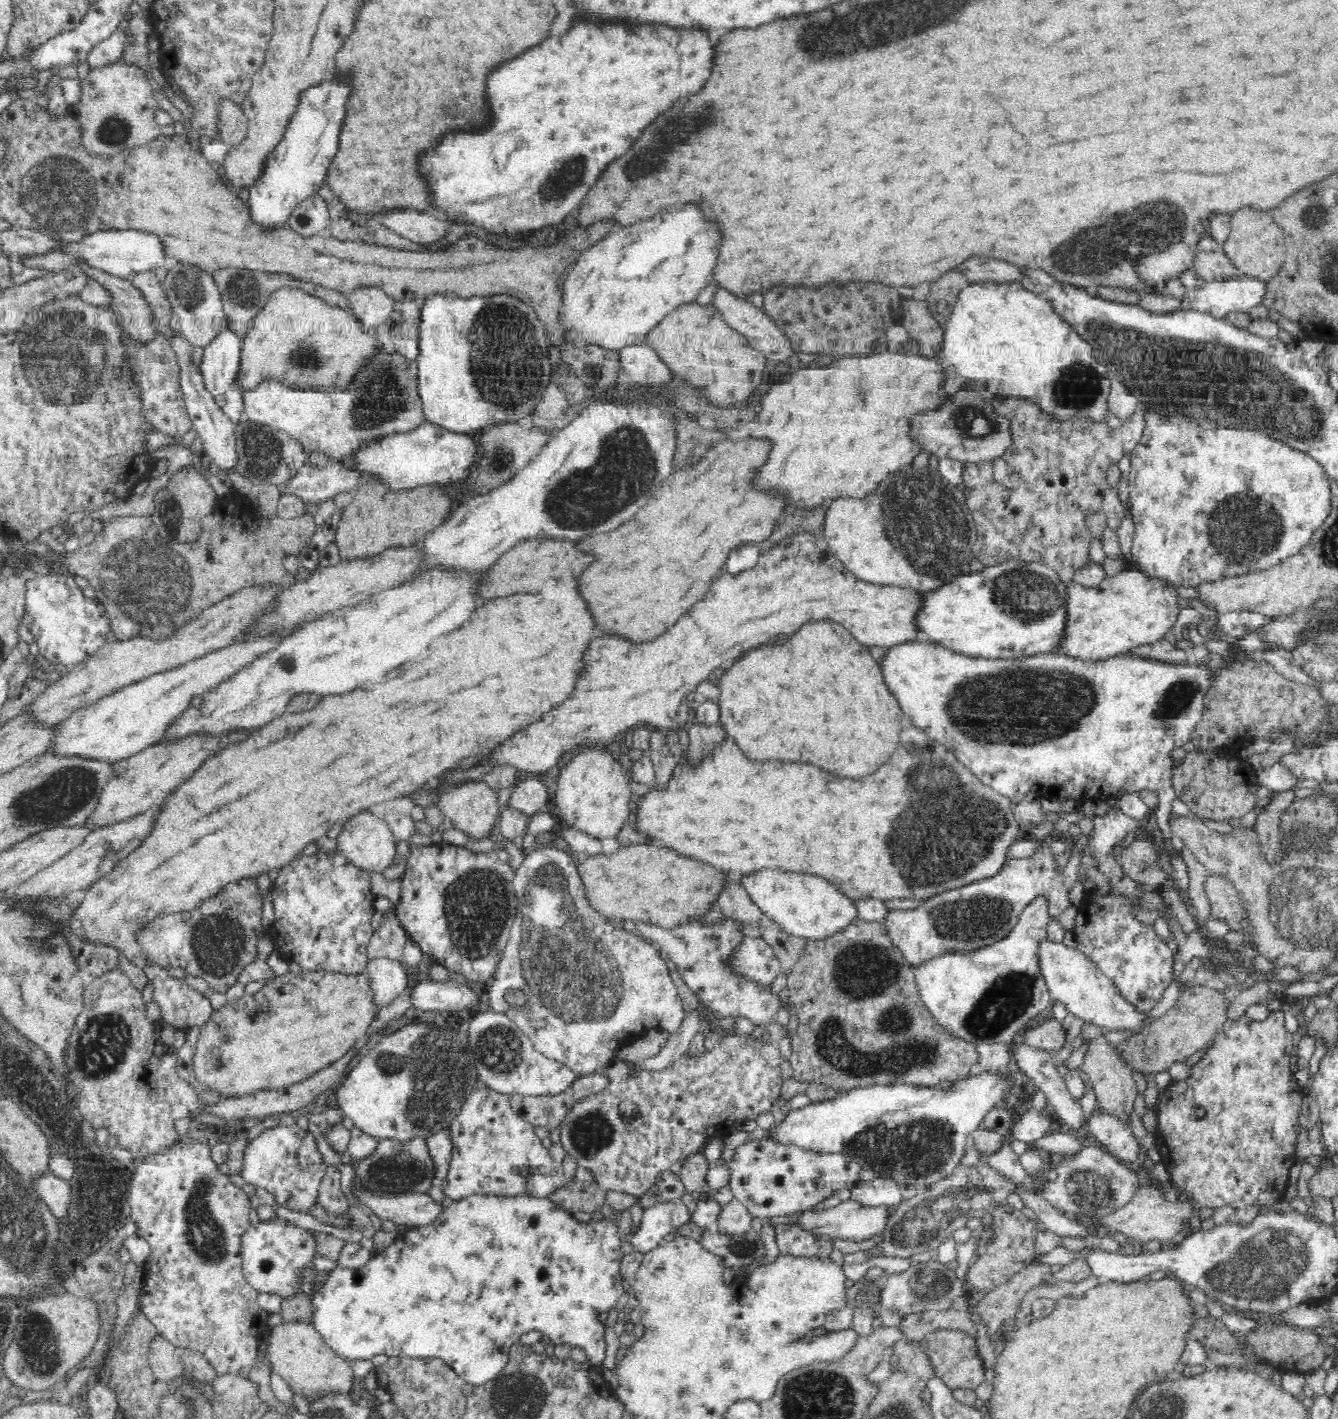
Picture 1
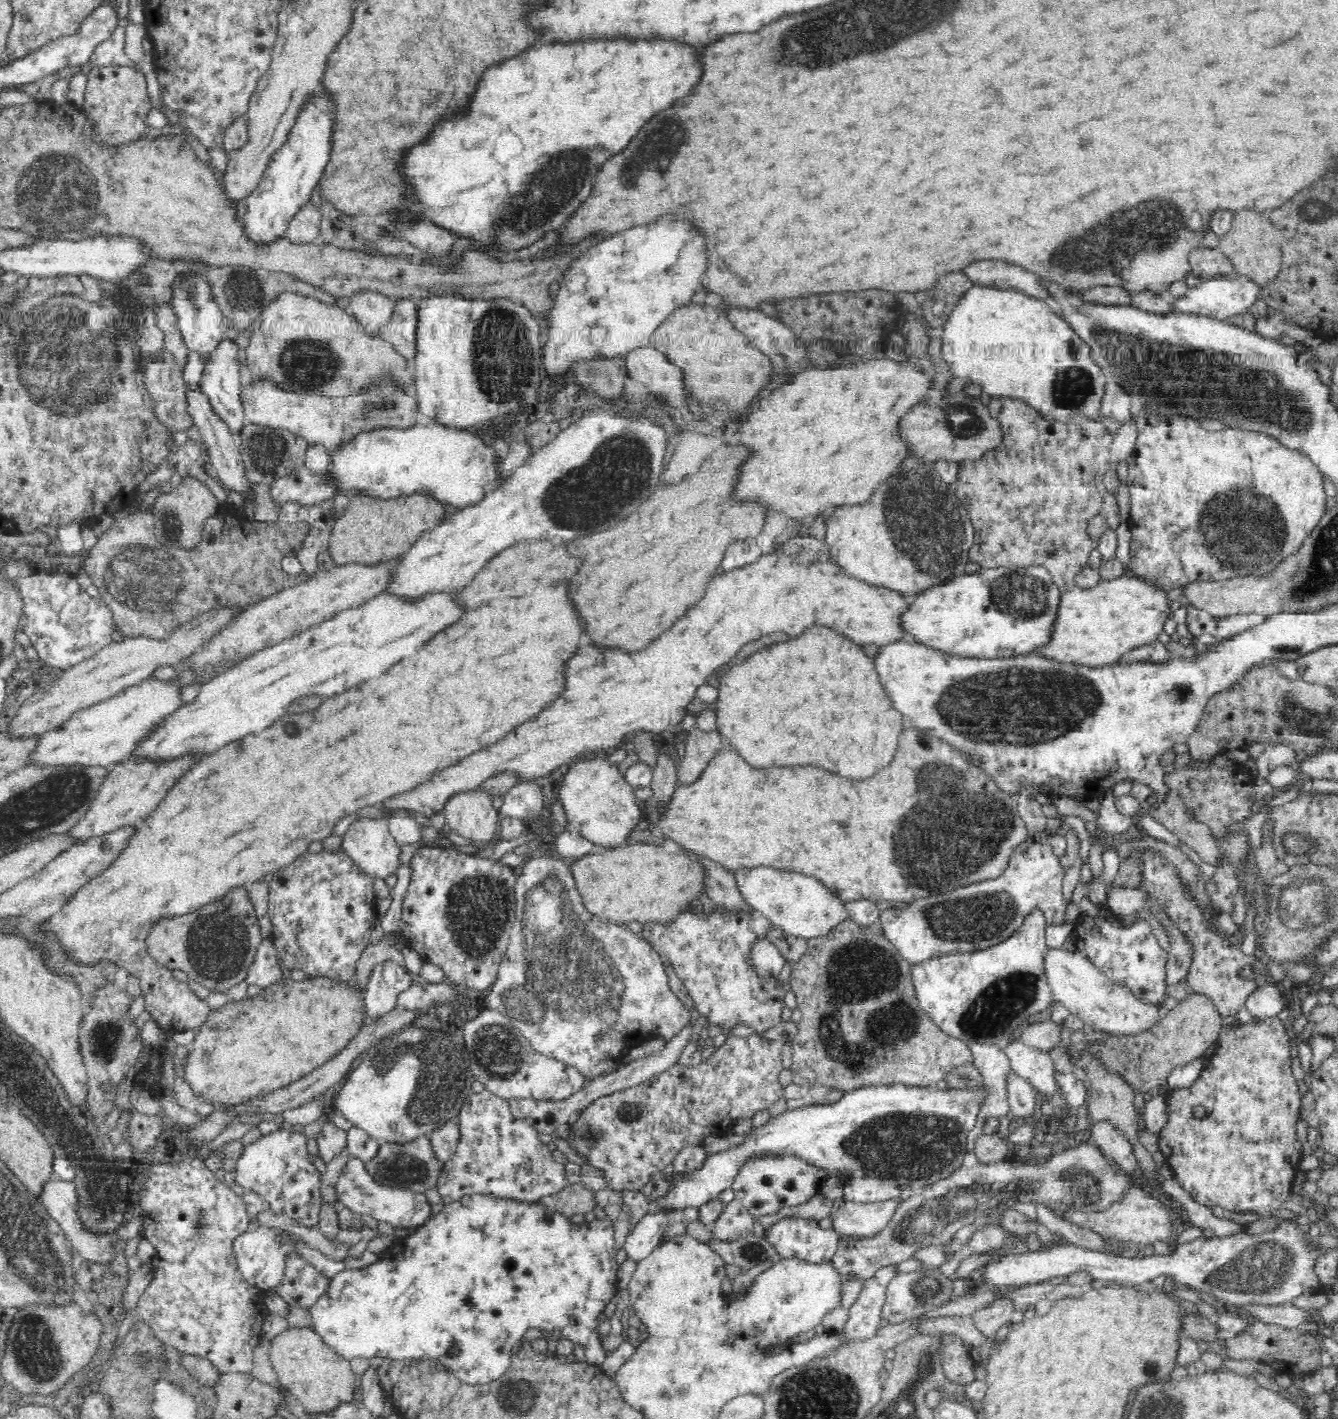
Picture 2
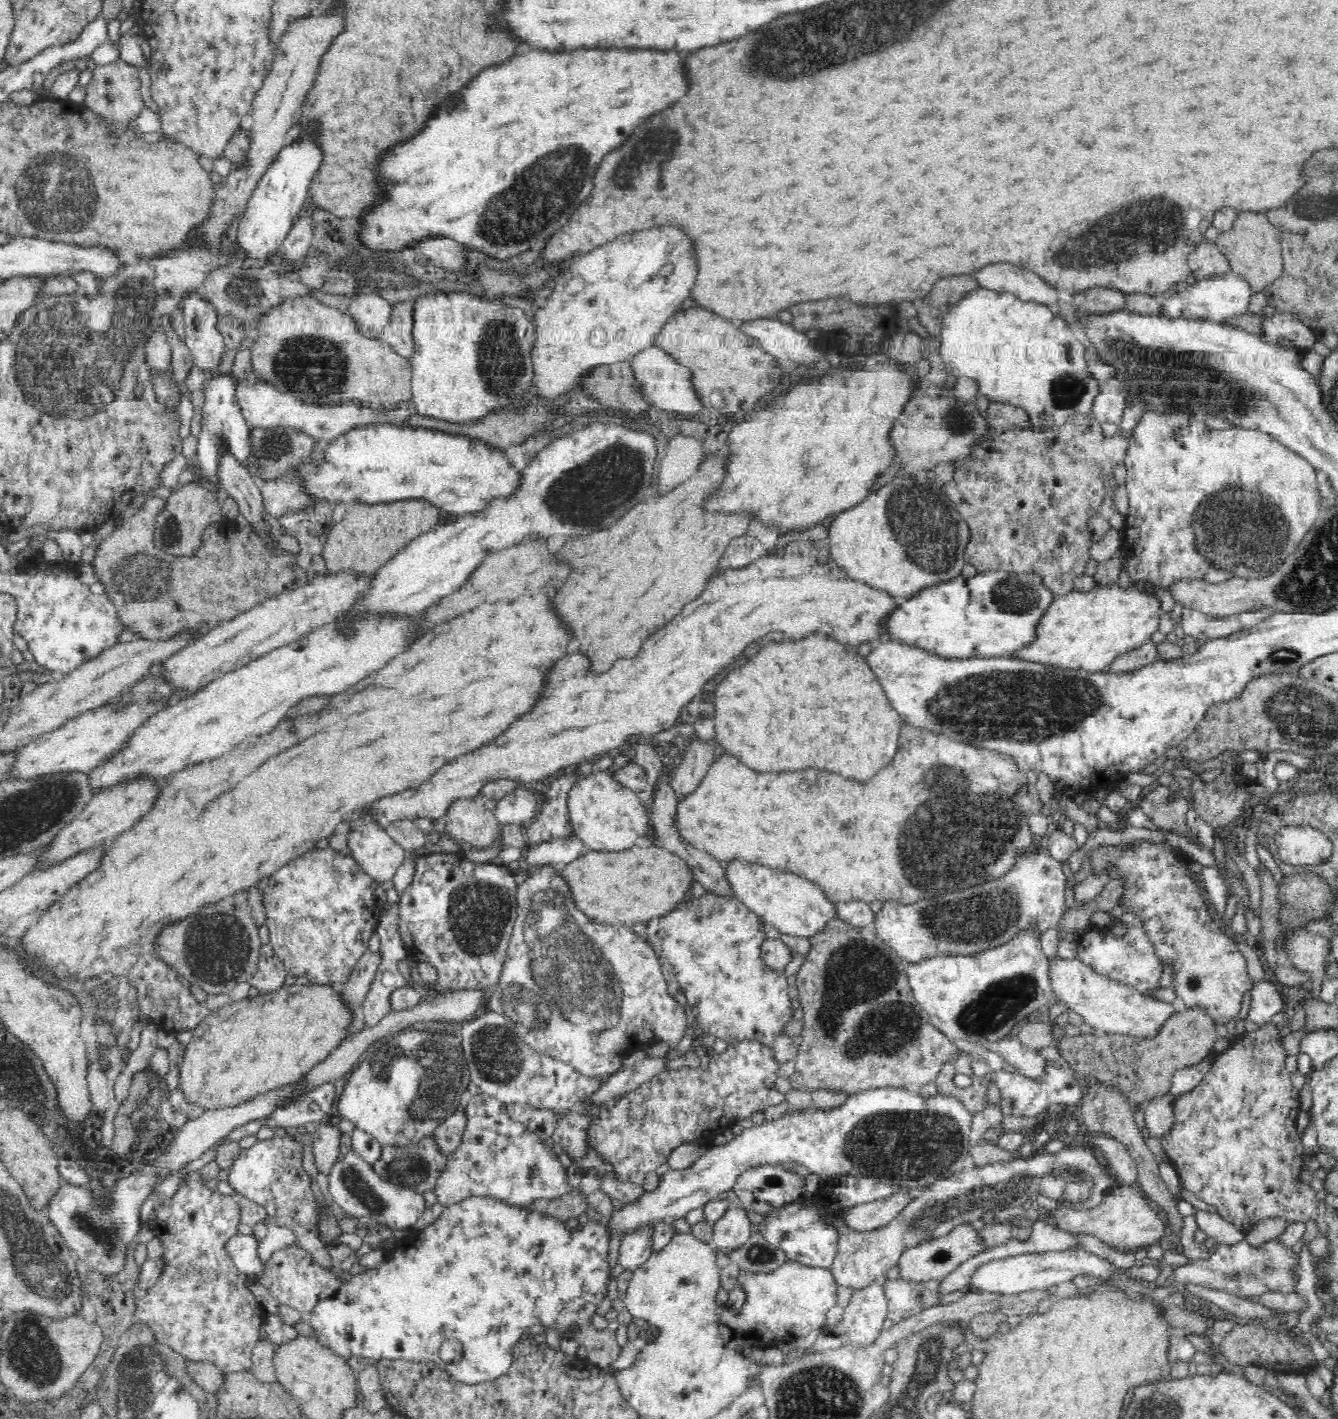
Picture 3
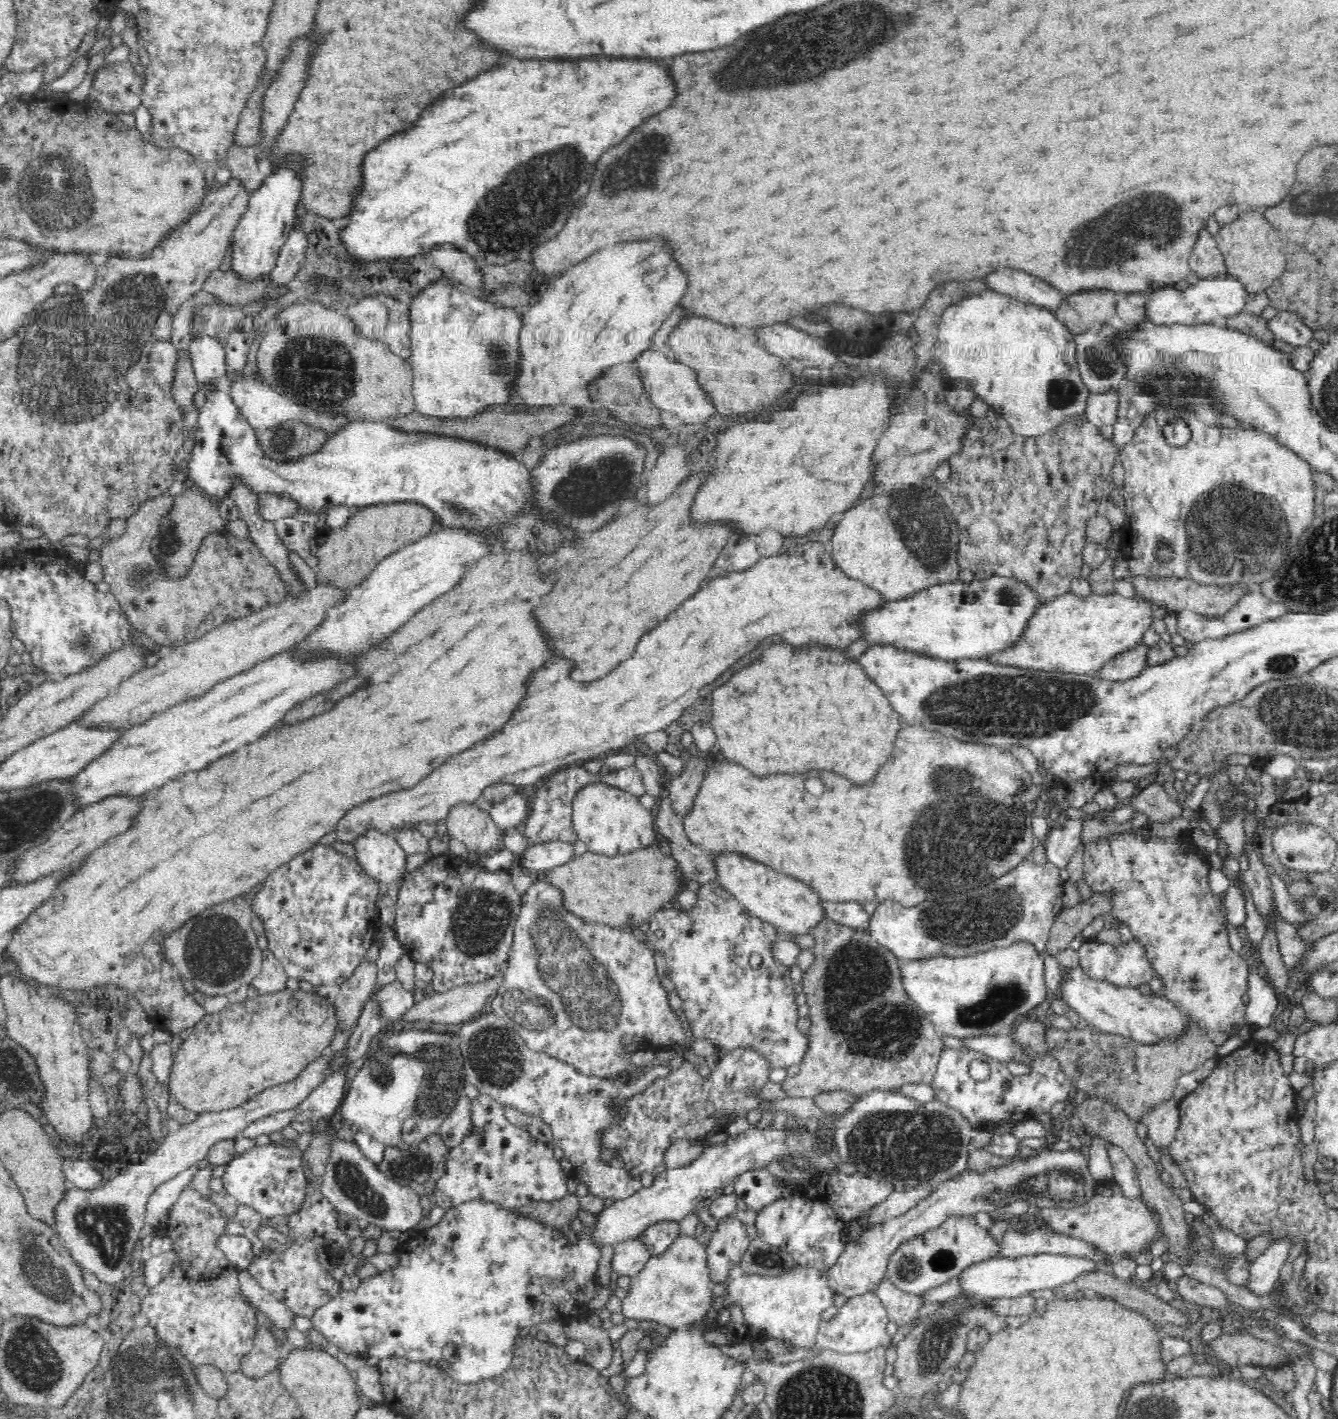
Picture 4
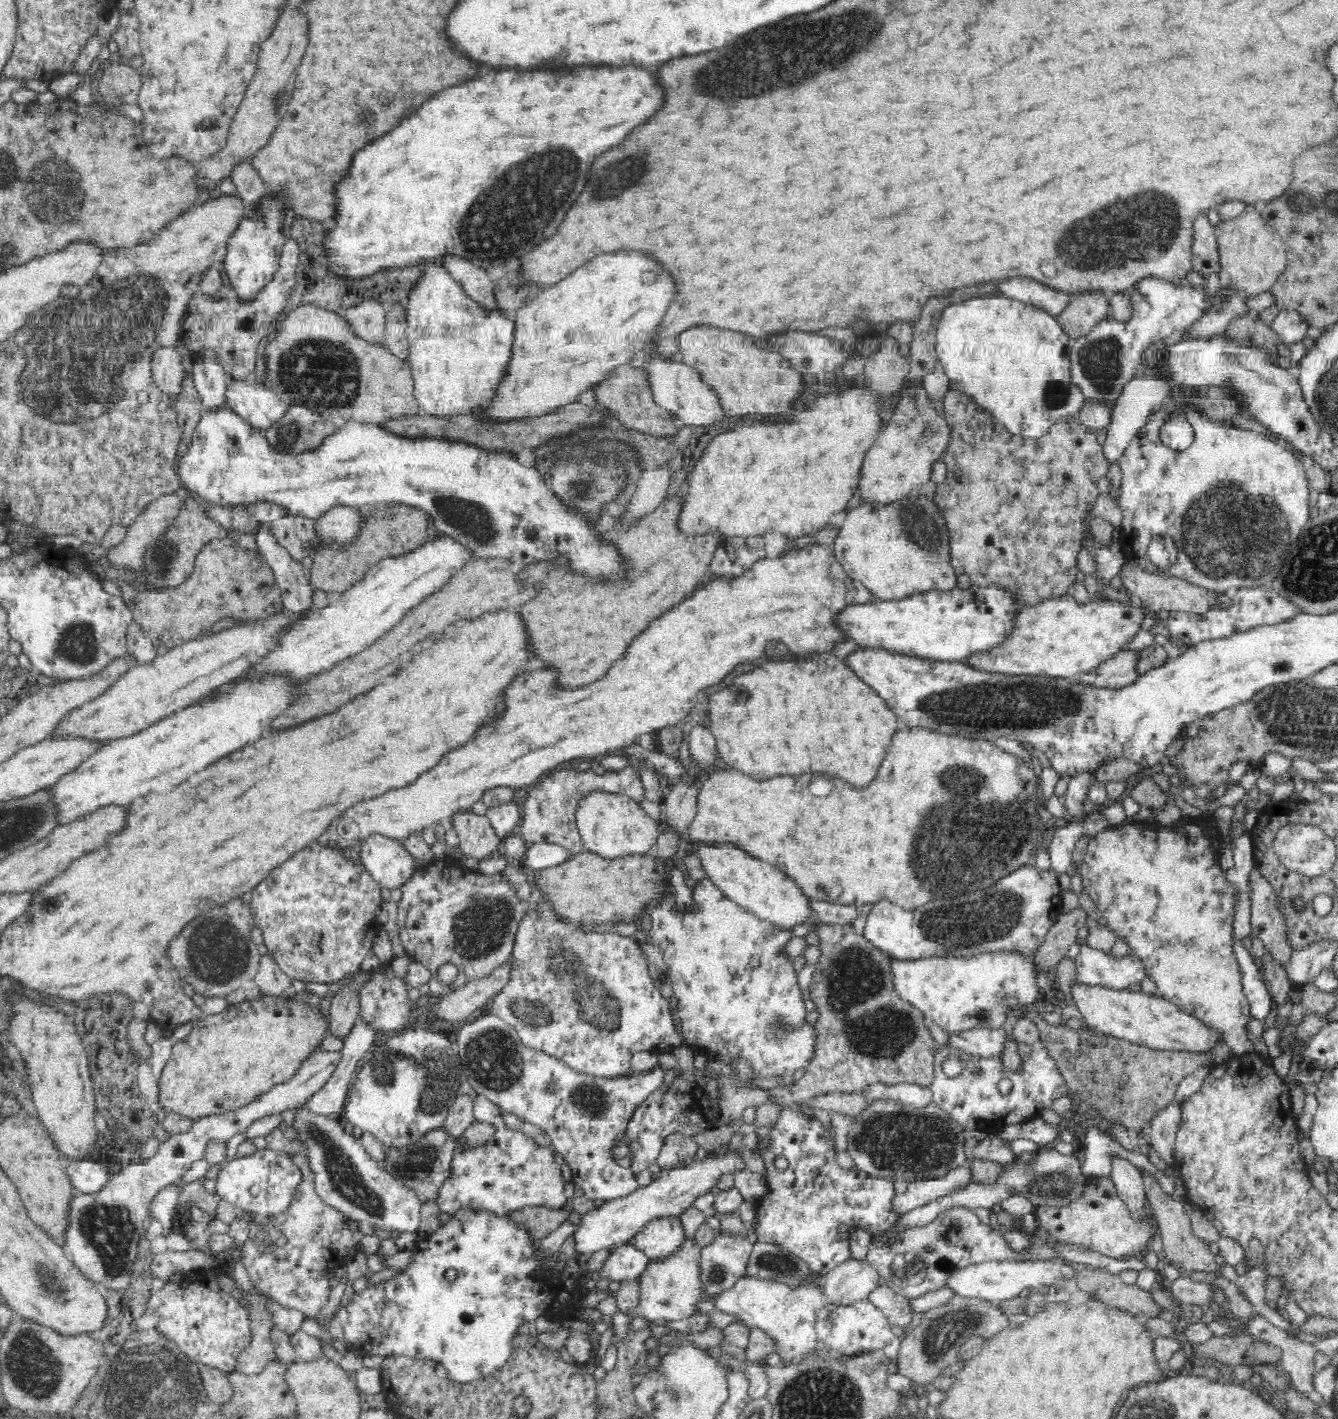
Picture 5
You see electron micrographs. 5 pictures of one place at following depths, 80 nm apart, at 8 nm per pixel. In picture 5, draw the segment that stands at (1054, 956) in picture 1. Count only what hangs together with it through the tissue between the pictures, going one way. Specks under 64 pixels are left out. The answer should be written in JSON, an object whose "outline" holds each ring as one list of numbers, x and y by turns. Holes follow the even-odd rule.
{"outline":[[1075,981,1071,985,1072,1002,1085,1018,1086,1029,1100,1034,1117,1036,1151,1049,1207,1051,1221,1040,1221,1036,1204,1026,1174,1003,1156,994,1128,989,1115,989,1102,985,1084,984]]}

